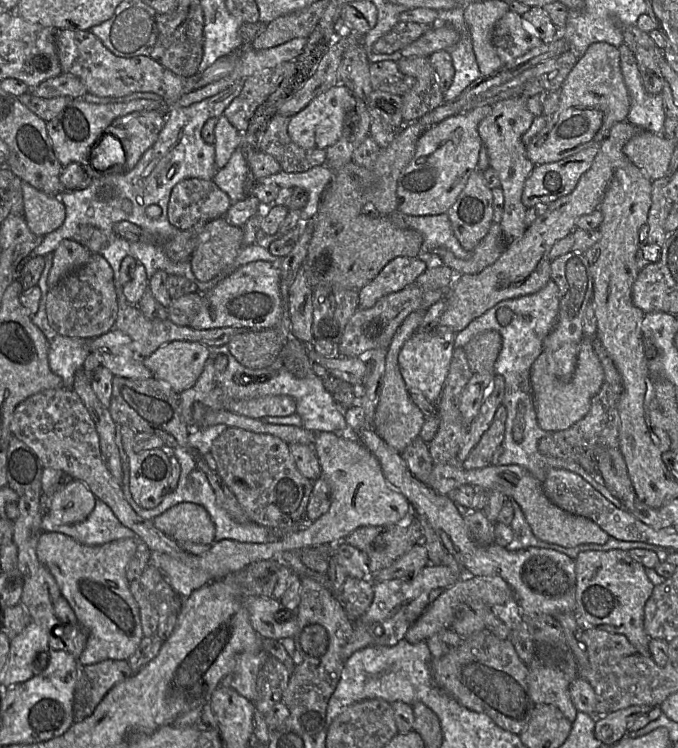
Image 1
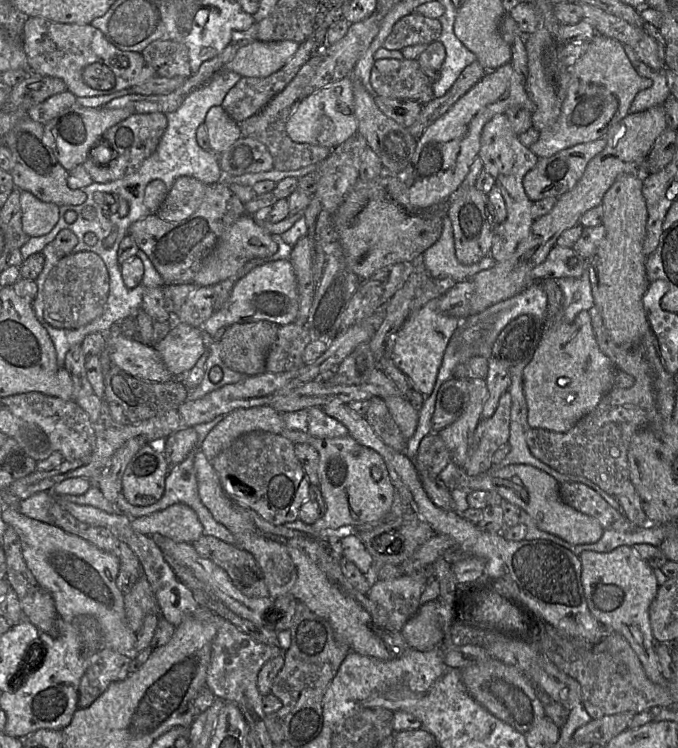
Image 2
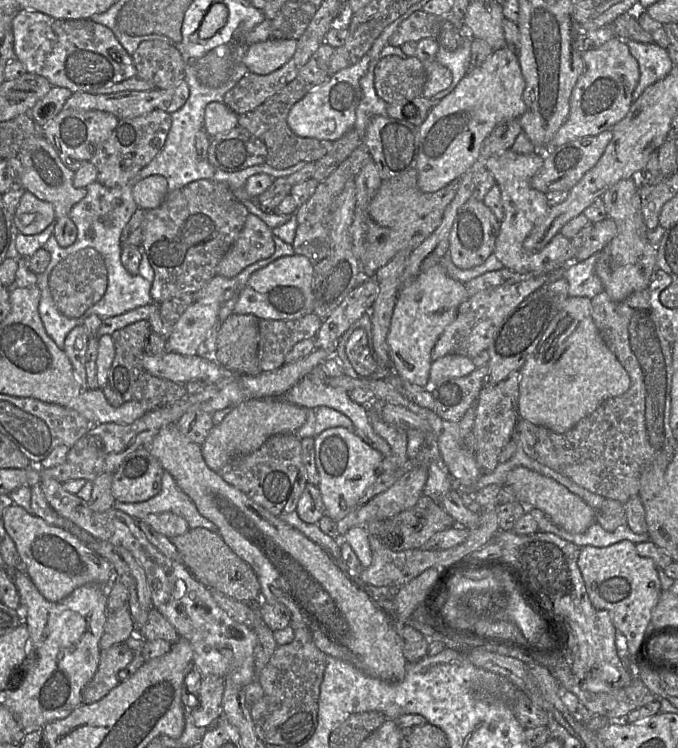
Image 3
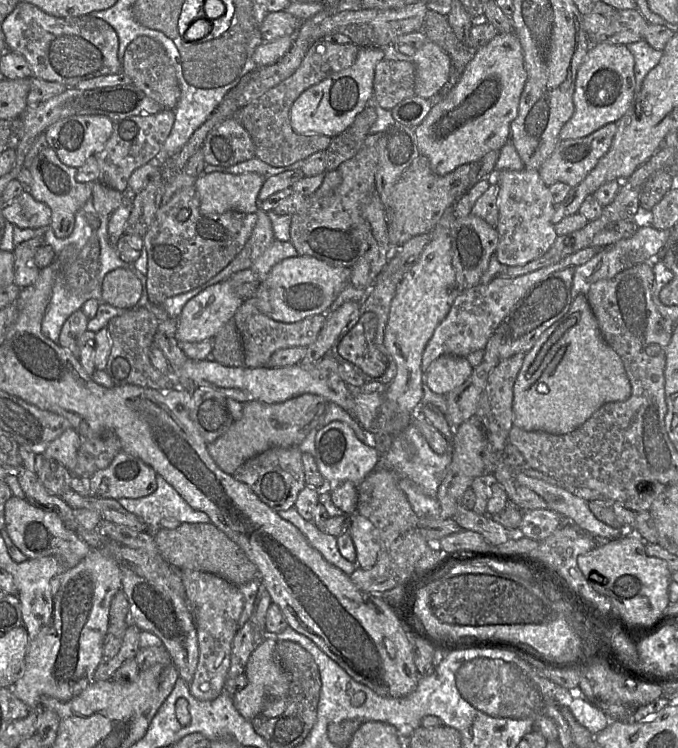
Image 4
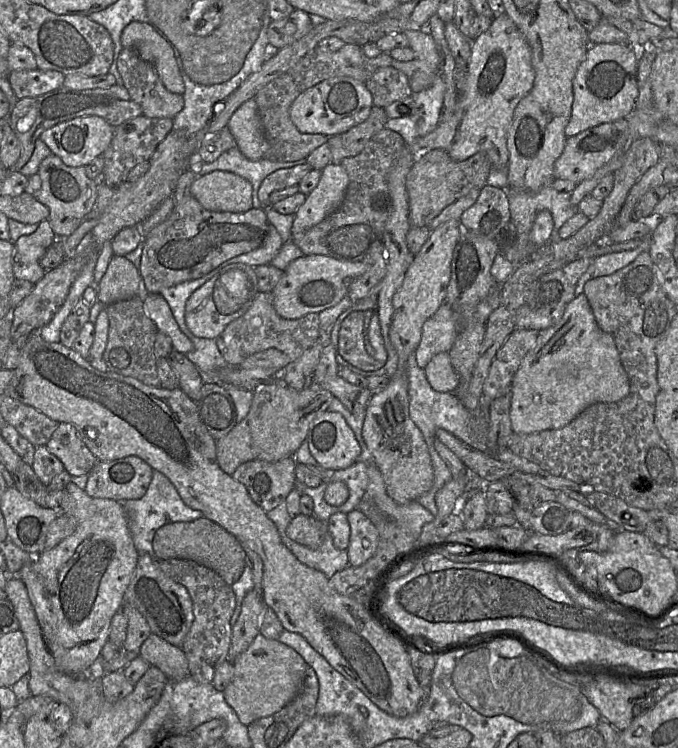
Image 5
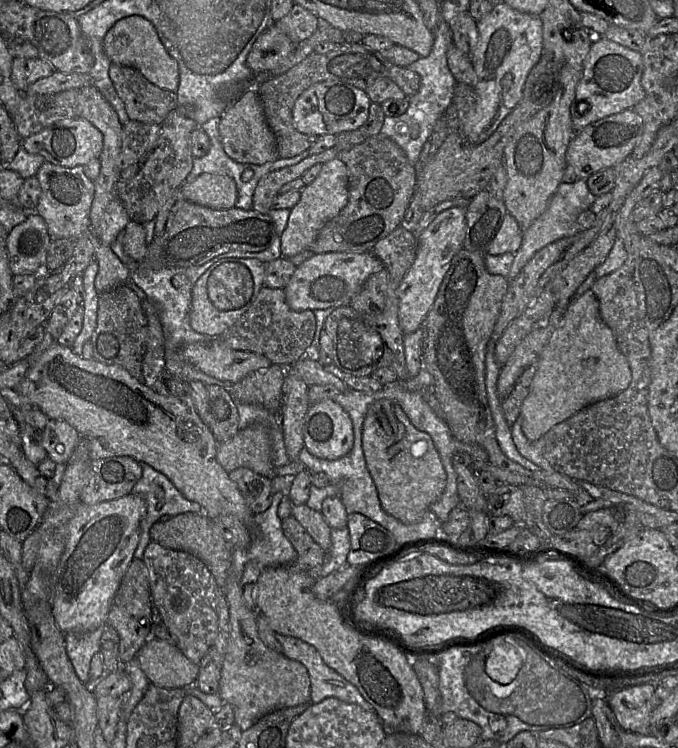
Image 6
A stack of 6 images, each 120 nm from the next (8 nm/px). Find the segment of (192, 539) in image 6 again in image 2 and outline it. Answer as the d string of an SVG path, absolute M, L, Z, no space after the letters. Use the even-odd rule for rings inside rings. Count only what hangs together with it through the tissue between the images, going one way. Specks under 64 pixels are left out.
M204 534L192 545L200 556L224 569L242 594L250 598L269 597L263 572L250 552Z

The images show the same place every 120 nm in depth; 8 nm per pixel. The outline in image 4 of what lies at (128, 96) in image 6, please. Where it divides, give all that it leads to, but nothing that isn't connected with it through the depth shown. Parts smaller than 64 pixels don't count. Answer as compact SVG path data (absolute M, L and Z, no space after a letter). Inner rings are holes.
M140 35L127 46L122 71L131 79L132 84L142 90L162 106L162 110L174 110L181 96L176 70L163 45L157 40Z

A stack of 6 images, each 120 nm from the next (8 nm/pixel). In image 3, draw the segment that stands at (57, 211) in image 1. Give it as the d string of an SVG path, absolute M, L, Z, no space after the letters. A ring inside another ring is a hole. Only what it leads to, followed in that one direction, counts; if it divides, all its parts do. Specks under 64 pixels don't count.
M25 191L13 215L13 225L17 231L24 235L37 235L54 222L53 205Z

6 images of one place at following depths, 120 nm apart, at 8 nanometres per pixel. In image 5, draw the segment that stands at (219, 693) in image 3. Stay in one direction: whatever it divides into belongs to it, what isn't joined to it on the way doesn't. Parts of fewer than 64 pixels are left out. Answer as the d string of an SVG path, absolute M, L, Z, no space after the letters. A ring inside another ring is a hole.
M172 558L158 562L167 576L187 589L192 601L194 620L181 646L188 660L190 676L200 683L211 683L216 669L229 657L232 639L230 620L236 596L232 587L216 572L192 560Z

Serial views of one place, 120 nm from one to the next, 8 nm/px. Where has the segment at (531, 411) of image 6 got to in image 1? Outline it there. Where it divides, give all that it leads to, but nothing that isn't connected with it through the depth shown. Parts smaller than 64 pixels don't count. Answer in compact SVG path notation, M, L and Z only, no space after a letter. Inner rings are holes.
M582 339L574 374L567 382L557 378L554 361L543 350L530 368L530 392L539 426L545 431L569 429L589 412L592 399L599 393L603 382L604 369L594 350L592 339Z

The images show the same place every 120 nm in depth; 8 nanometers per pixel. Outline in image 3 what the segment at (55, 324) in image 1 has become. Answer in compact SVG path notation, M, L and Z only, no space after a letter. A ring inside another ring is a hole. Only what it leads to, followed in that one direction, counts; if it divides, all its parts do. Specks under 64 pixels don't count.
M88 247L77 251L58 263L52 270L48 287L58 311L69 318L80 318L105 294L108 284L107 269L101 254Z

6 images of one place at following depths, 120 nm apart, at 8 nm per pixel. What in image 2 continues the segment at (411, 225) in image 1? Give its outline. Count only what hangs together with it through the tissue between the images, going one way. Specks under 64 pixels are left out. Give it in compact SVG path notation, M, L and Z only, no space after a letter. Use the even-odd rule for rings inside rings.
M448 215L444 217L441 236L423 253L421 262L432 278L450 278L455 283L471 280L477 273L490 269L496 264L491 256L472 265L463 265L458 261L455 254L453 227Z

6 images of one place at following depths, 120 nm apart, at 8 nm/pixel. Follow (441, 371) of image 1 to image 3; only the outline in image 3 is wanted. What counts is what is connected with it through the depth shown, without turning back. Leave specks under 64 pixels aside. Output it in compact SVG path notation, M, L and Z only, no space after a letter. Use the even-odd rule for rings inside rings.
M440 263L421 272L411 283L400 289L387 341L393 370L403 380L430 390L432 350L445 328L455 320L459 306L467 298L465 285L450 278Z

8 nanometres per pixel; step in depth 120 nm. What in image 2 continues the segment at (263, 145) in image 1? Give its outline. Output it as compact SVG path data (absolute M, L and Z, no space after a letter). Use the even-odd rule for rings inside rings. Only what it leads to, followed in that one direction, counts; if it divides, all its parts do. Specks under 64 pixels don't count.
M318 49L310 60L299 70L289 85L276 95L259 113L239 123L243 137L249 137L263 143L273 158L274 170L293 171L310 165L318 165L329 156L331 149L311 144L296 143L287 134L287 122L296 108L304 99L303 90L316 74L322 62L322 49Z

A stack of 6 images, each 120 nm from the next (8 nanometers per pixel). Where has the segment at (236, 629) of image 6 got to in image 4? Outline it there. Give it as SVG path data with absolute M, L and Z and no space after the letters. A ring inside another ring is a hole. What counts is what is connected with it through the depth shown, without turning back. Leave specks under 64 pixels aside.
M267 636L253 651L244 672L247 685L232 696L235 708L248 721L259 714L269 718L276 717L286 709L290 681L286 672L275 659L277 643L275 637Z

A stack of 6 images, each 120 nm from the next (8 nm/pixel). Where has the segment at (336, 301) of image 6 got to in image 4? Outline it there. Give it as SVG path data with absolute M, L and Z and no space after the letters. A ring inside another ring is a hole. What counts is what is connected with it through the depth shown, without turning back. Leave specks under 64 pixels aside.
M313 256L288 257L273 266L260 283L254 296L257 308L271 319L283 323L295 323L322 314L350 283L351 274L351 268L331 266Z

